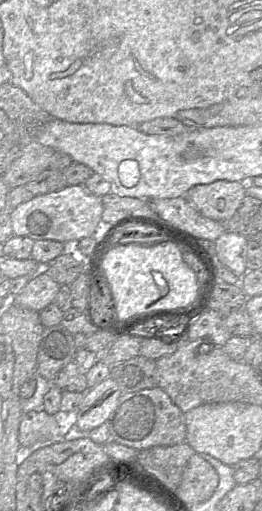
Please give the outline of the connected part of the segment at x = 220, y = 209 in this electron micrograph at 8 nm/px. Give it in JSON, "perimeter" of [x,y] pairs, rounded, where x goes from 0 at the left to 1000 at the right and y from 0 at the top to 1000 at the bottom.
{"perimeter":[[[832,352],[748,362],[702,386],[775,423],[847,434],[901,417],[939,382],[939,358]]]}

